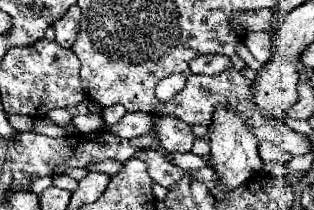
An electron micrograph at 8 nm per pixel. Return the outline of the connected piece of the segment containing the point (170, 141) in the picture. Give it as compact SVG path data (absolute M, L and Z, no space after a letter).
M160 114L154 116L152 122L154 122L154 130L156 130L158 144L162 150L169 153L190 152L196 136L186 122L174 116L160 116Z

